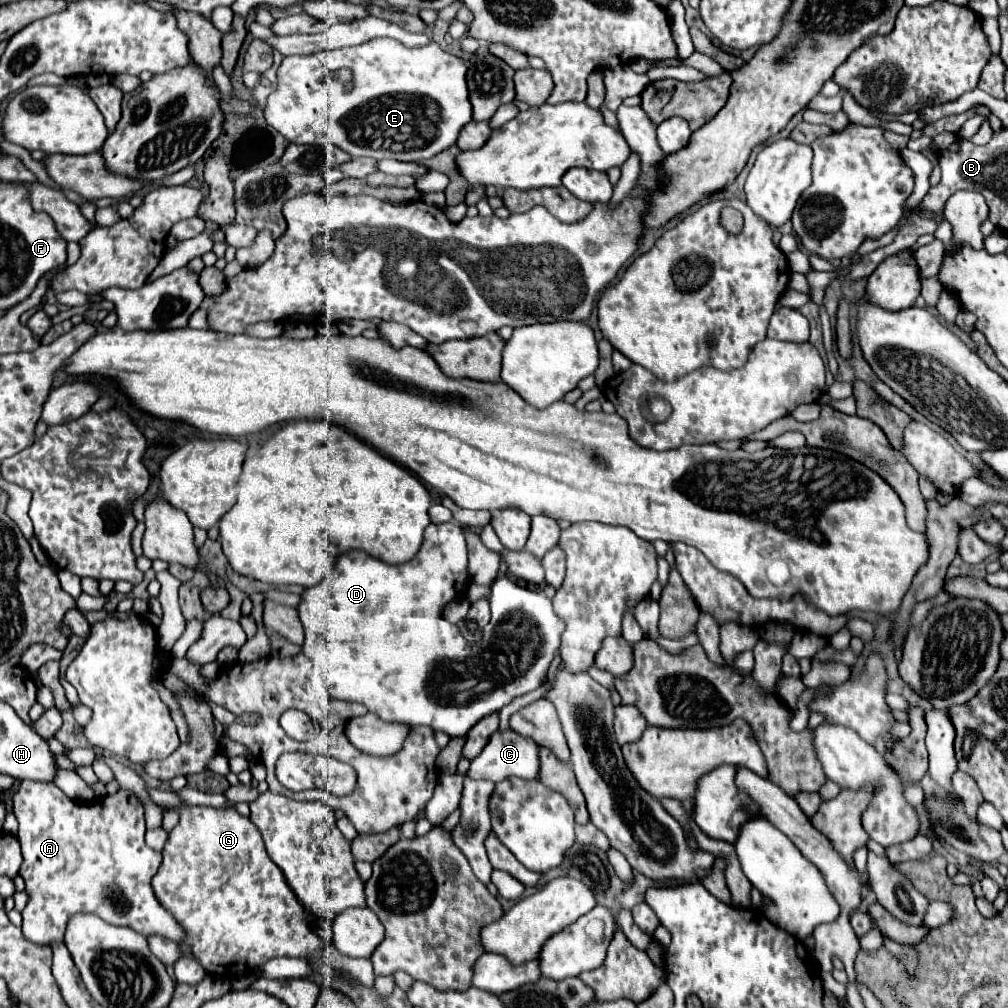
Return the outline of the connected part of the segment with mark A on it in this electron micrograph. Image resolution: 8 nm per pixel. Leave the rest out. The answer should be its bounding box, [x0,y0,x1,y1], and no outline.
[12,781,186,945]

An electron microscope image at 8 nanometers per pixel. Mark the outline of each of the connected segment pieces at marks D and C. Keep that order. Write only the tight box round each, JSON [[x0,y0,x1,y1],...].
[[296,521,564,737],[468,729,540,783]]

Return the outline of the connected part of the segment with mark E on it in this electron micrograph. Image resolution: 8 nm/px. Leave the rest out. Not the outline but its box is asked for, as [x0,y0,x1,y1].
[264,37,472,161]

